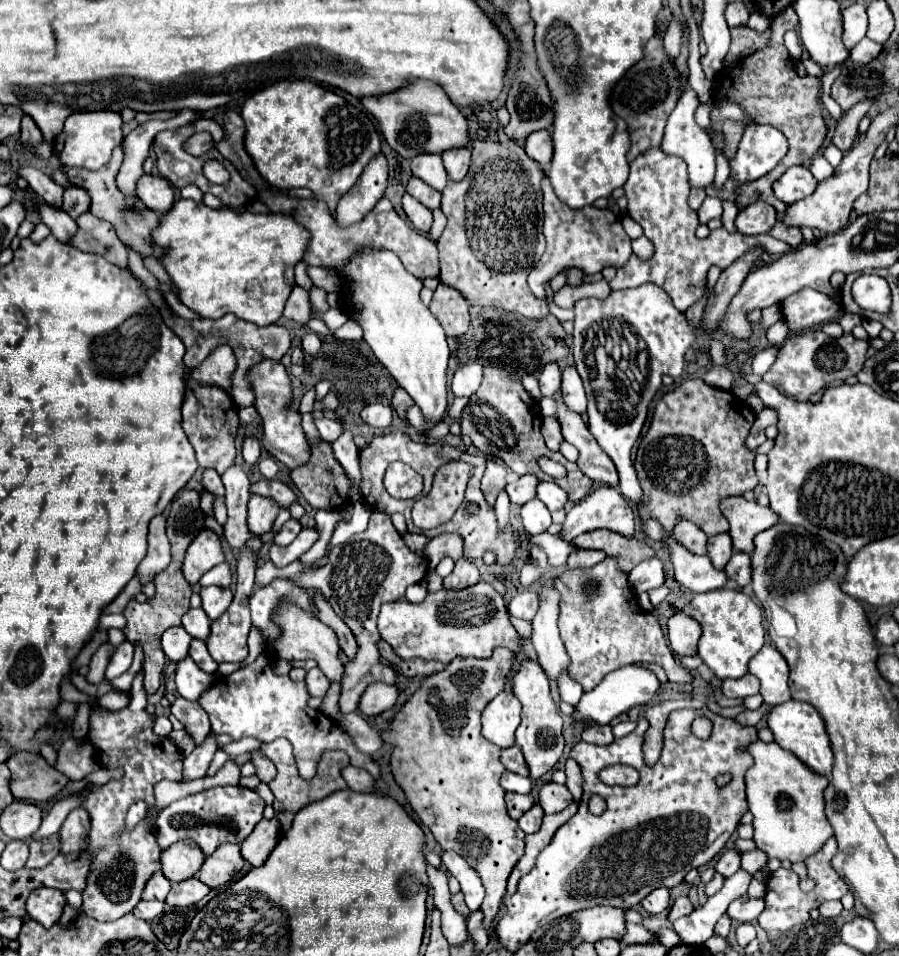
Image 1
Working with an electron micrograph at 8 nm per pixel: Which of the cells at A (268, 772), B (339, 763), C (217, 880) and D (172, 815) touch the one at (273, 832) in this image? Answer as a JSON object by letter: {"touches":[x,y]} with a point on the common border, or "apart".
{"A":"apart","B":{"touches":[279,824]},"C":{"touches":[241,854]},"D":{"touches":[251,832]}}

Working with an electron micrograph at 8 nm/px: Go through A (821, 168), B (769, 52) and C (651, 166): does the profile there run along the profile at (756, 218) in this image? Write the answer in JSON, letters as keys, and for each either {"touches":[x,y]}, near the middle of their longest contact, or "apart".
{"A":"apart","B":{"touches":[764,201]},"C":{"touches":[751,235]}}

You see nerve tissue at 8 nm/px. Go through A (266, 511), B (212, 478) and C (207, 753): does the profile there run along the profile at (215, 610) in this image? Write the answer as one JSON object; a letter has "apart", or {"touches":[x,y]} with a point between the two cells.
{"A":"apart","B":"apart","C":"apart"}

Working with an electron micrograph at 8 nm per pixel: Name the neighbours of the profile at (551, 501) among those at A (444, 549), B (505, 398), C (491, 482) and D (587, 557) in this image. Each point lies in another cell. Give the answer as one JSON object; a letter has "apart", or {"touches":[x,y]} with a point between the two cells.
{"A":"apart","B":{"touches":[563,488]},"C":"apart","D":"apart"}

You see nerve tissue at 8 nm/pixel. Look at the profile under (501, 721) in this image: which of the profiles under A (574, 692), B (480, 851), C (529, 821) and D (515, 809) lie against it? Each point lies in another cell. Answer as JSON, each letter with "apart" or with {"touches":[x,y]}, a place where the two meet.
{"A":"apart","B":{"touches":[480,722]},"C":"apart","D":"apart"}

